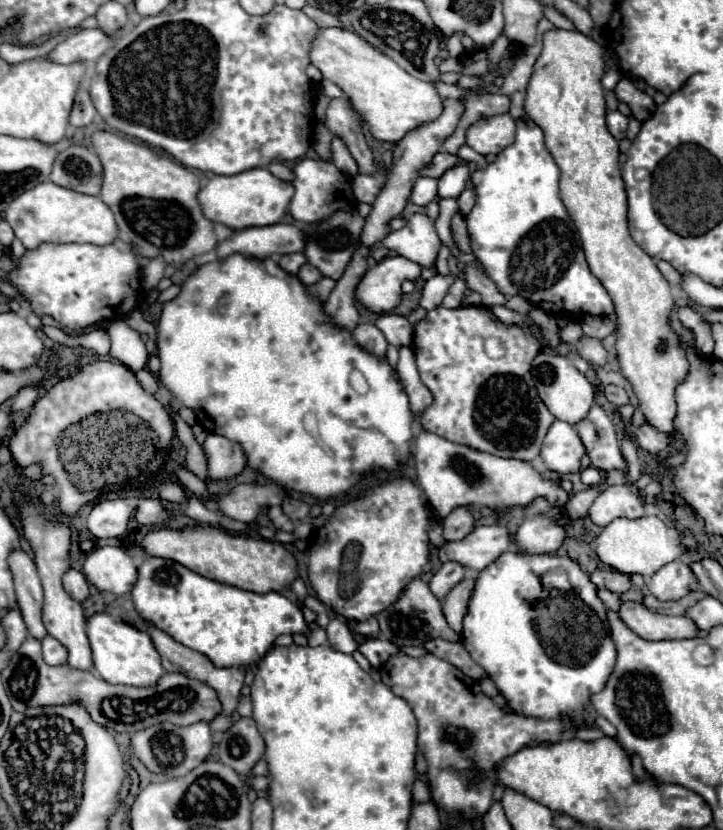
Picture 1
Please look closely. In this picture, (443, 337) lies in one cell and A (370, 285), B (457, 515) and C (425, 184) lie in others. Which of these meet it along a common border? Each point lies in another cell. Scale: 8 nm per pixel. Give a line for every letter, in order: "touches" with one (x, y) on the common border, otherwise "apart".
A: apart
B: apart
C: apart

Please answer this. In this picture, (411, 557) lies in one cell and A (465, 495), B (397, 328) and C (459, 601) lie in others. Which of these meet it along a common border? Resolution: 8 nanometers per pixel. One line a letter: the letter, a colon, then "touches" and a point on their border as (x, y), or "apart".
A: touches (429, 508)
B: apart
C: apart

